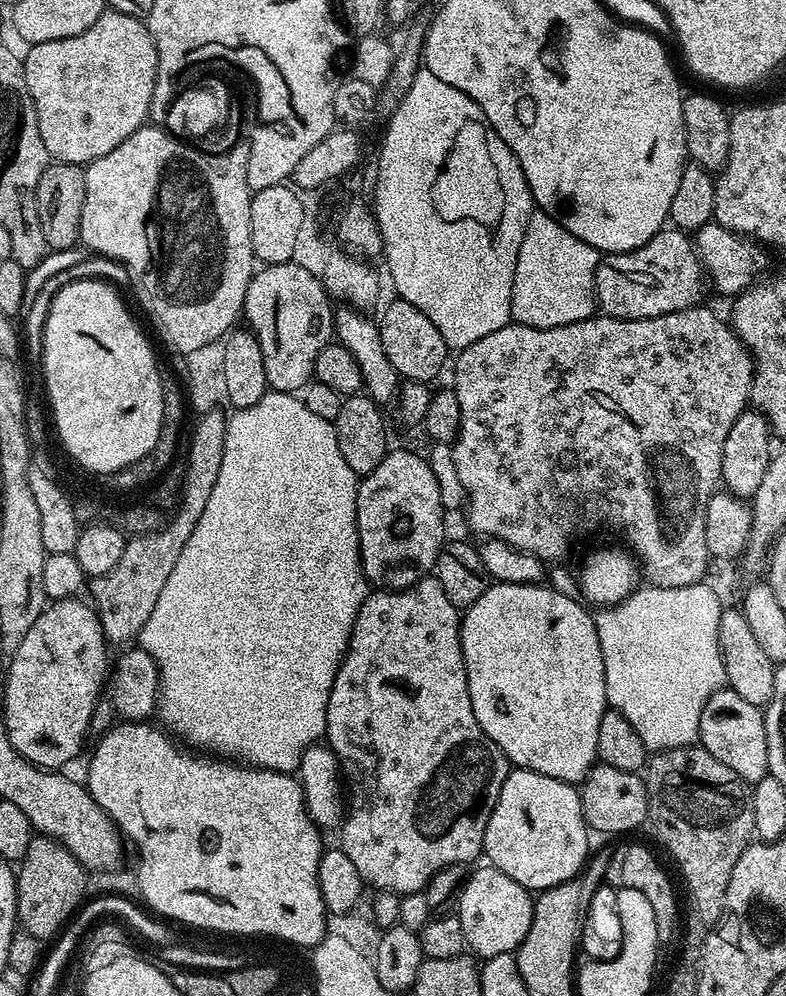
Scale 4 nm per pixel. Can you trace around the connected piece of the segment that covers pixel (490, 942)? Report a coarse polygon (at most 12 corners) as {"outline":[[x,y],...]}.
{"outline":[[494,867],[469,875],[458,915],[480,958],[515,953],[529,889]]}

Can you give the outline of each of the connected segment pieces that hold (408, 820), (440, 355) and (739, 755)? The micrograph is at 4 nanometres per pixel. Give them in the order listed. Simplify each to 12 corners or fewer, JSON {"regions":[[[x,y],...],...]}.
{"regions":[[[442,582],[369,591],[324,736],[365,885],[481,859],[510,761]],[[399,298],[378,316],[382,350],[404,380],[432,382],[450,349]],[[730,687],[699,743],[750,786],[769,775],[764,712]]]}

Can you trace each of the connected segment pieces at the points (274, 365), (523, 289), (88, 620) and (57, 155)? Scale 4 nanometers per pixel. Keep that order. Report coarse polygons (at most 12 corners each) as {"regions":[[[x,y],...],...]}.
{"regions":[[[263,265],[242,313],[269,389],[313,379],[334,340],[316,272]],[[554,218],[526,222],[512,320],[553,328],[597,311],[602,254]],[[87,599],[11,653],[2,731],[38,768],[80,752],[110,672]],[[106,10],[22,56],[53,161],[87,166],[145,127],[158,54]]]}

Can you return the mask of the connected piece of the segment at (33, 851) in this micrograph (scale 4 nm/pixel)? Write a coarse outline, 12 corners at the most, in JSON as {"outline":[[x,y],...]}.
{"outline":[[31,837],[16,873],[19,927],[53,939],[87,871],[59,840]]}

